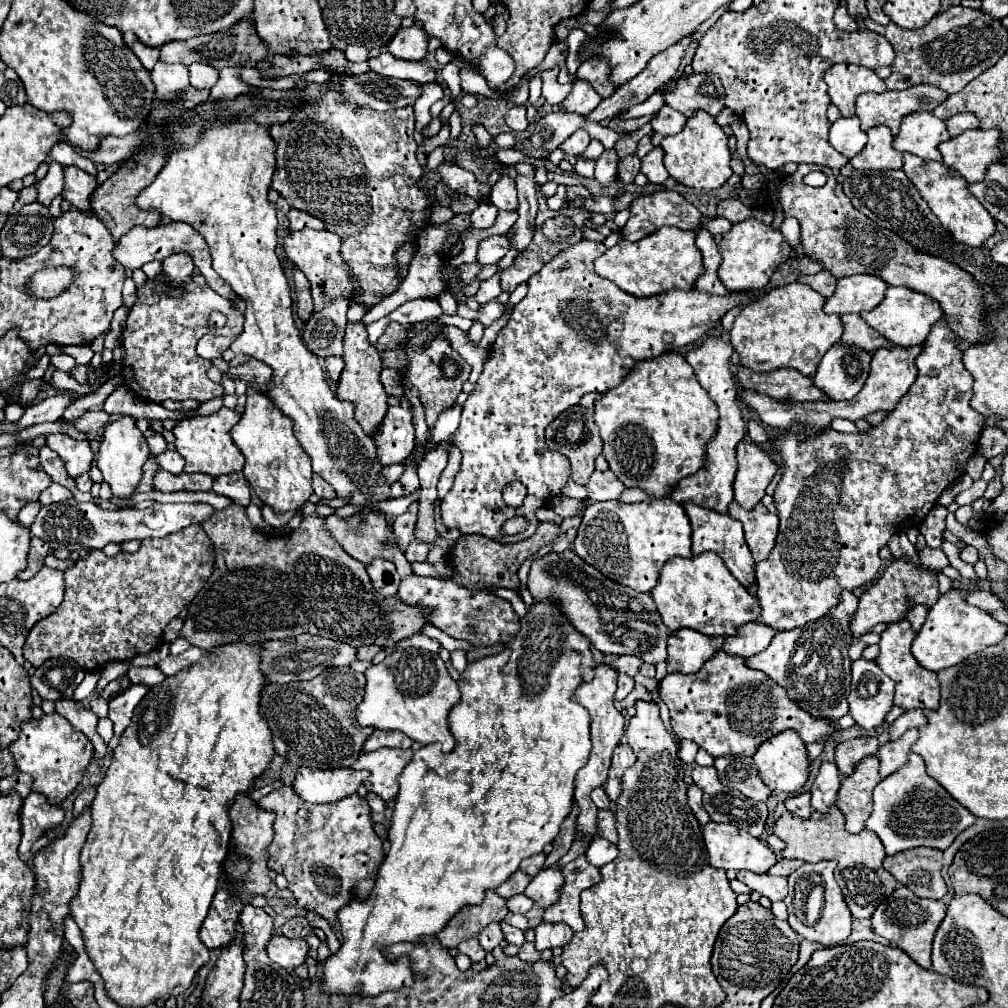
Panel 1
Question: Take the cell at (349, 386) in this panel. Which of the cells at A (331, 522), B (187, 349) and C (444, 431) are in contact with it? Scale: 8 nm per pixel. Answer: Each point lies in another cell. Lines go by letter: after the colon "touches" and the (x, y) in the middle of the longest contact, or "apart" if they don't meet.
A: apart
B: apart
C: apart

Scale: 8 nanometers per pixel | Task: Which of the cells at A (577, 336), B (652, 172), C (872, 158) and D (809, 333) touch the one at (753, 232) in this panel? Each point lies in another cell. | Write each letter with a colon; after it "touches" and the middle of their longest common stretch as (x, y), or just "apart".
A: touches (741, 292)
B: apart
C: apart
D: touches (763, 290)

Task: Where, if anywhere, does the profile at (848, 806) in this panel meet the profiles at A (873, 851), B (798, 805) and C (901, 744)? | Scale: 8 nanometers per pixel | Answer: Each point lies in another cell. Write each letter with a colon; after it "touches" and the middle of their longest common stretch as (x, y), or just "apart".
A: touches (844, 822)
B: apart
C: touches (878, 767)

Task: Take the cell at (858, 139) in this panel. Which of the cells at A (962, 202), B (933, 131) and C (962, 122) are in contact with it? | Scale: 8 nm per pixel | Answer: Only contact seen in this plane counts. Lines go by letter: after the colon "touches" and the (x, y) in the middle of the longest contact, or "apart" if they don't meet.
A: apart
B: apart
C: apart

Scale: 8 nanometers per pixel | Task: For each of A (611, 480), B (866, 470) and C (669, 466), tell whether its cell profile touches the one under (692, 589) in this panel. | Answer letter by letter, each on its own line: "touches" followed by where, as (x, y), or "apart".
A: apart
B: touches (759, 606)
C: apart

